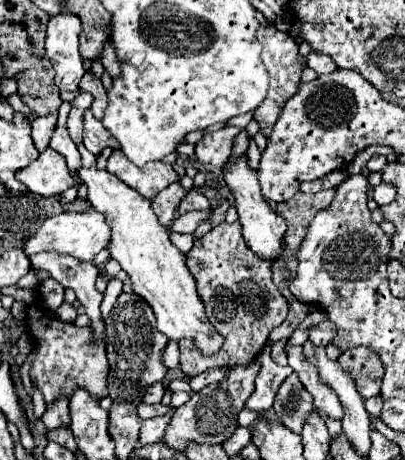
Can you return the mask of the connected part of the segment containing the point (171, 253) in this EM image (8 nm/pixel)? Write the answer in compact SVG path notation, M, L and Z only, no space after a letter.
M97 166L79 168L79 176L89 186L87 200L97 212L103 212L107 216L107 224L111 226L111 258L115 258L129 274L133 290L151 304L157 316L157 330L173 342L185 338L193 340L205 358L219 352L225 338L209 322L203 300L197 292L197 282L185 264L185 254L181 254L171 244L169 230L163 230L163 226L159 226L155 212L151 210L151 202L141 198L139 192L129 188L119 178L115 178L107 170L99 170Z

